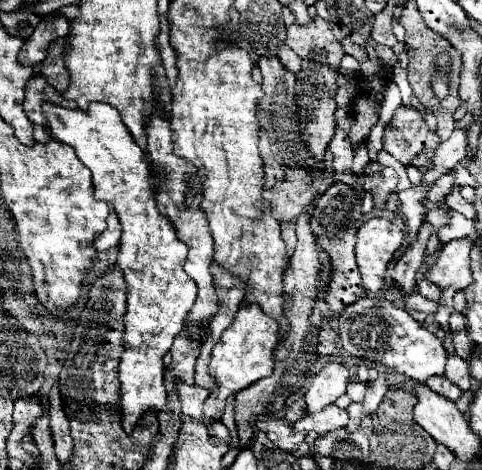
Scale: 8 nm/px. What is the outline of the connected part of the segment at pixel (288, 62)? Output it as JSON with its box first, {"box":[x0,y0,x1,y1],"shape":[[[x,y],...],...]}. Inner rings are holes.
{"box":[278,44,302,76],"shape":[[[282,44],[280,48],[278,48],[280,52],[278,52],[278,58],[280,58],[280,62],[282,62],[282,66],[288,70],[288,72],[292,72],[294,76],[298,76],[300,74],[300,70],[302,70],[302,60],[298,58],[298,54],[296,52],[292,52],[286,44]]]}

